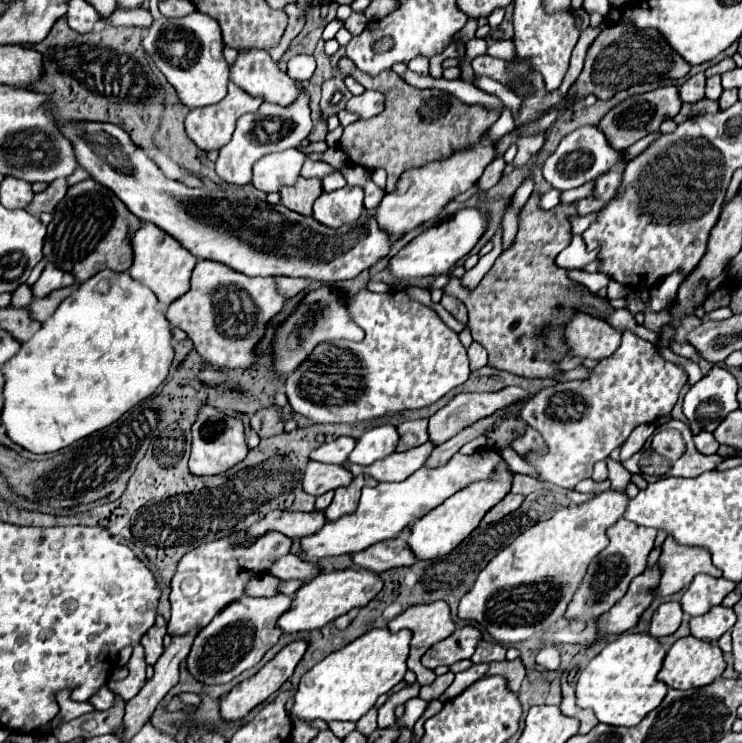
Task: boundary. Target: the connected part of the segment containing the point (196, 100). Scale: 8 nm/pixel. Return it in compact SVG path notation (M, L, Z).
M151 9L151 13L155 17L155 23L147 31L141 45L149 53L157 69L165 75L169 85L173 85L179 101L189 109L219 103L223 95L227 95L229 81L229 65L223 57L225 45L221 39L219 23L199 11L183 19L167 19L161 13L155 13L155 9Z

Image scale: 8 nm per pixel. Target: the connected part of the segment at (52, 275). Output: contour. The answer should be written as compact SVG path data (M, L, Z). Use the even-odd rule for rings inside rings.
M47 263L45 269L43 269L43 273L41 273L41 277L39 277L37 283L33 285L33 297L35 297L35 299L43 299L43 295L49 295L49 293L55 291L55 289L73 285L73 281L75 281L75 279L73 279L67 271L55 267L53 263Z

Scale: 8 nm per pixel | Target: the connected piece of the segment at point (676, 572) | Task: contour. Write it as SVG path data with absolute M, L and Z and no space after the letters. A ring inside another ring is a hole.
M671 535L663 543L663 553L659 557L659 563L663 575L661 575L659 589L655 591L657 595L673 595L681 591L685 585L693 581L697 573L721 577L721 571L711 563L709 549L675 543Z

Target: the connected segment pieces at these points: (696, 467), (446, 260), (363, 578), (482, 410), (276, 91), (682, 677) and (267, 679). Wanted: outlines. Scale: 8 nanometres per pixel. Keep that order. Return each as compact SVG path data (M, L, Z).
M671 419L661 429L677 429L683 435L683 441L685 441L683 457L679 461L675 461L675 465L671 467L671 471L666 474L666 477L699 477L705 471L713 471L721 461L726 459L726 457L719 455L703 455L703 453L699 453L695 449L693 435L691 435L687 423Z
M477 207L459 209L451 219L441 221L439 225L429 227L409 245L405 245L397 257L391 259L389 269L397 279L415 279L415 277L437 277L445 275L453 265L457 265L471 249L477 245L481 235L487 231L487 215Z
M347 569L347 571L329 571L319 573L311 581L307 581L297 593L289 607L289 611L279 619L279 627L283 633L295 633L295 631L313 631L321 629L329 621L337 619L339 615L349 613L355 607L365 607L375 595L383 589L383 579L365 569Z
M505 387L497 393L459 393L441 411L429 417L429 441L437 447L471 423L493 415L503 407L527 401L531 395L521 387Z
M249 49L249 53L239 53L239 59L231 67L231 81L245 89L249 95L261 95L265 101L281 107L289 107L299 97L297 83L291 81L283 71L279 71L275 61L263 49Z
M689 635L671 645L657 679L671 689L697 689L697 687L705 687L713 683L715 679L719 679L723 671L725 671L725 661L723 661L721 649L715 643L701 641Z
M293 641L289 645L285 645L269 663L265 663L253 677L245 679L243 683L239 683L237 687L231 689L231 693L227 697L221 699L221 715L223 719L229 719L229 721L235 721L235 719L241 719L245 717L255 705L259 705L261 701L265 701L271 693L275 693L295 671L297 663L301 661L301 657L305 655L305 649L307 649L307 641Z

